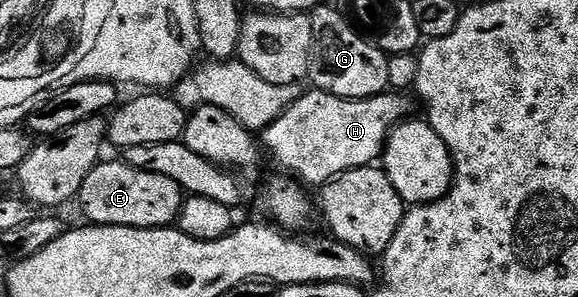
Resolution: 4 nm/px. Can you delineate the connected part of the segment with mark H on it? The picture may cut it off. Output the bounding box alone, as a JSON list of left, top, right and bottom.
[260,89,411,184]

